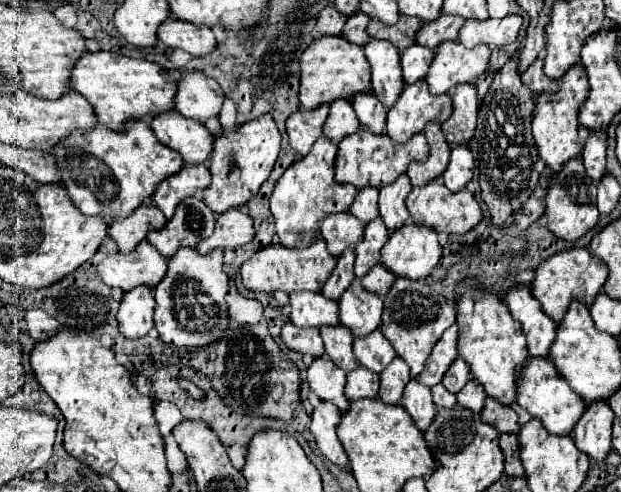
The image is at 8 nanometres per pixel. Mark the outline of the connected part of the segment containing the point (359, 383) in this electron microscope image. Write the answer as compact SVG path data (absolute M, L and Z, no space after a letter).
M359 365L351 373L347 373L345 395L347 399L361 399L361 397L375 397L379 391L379 375L371 373L367 367Z

